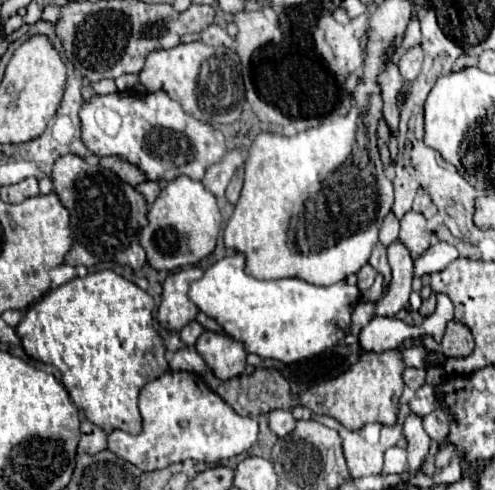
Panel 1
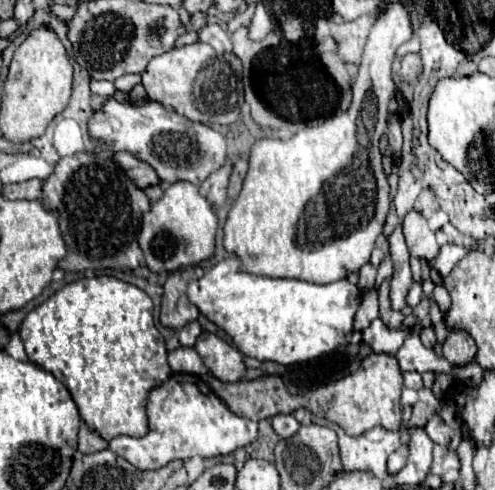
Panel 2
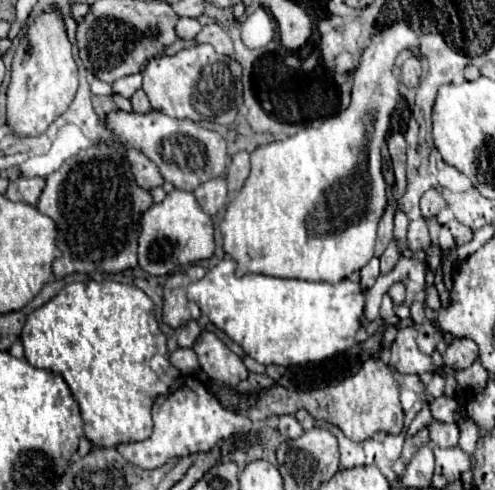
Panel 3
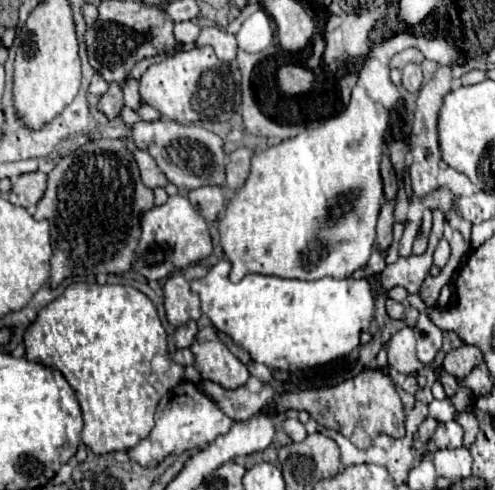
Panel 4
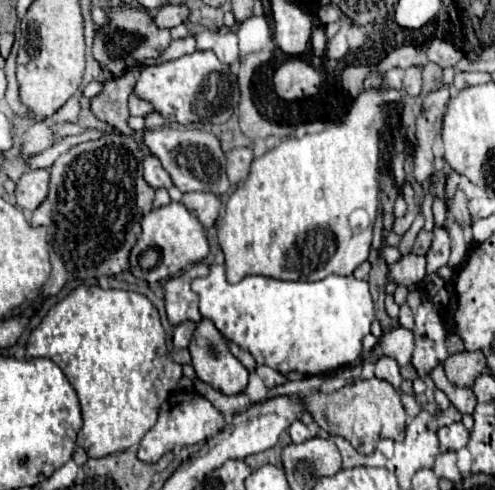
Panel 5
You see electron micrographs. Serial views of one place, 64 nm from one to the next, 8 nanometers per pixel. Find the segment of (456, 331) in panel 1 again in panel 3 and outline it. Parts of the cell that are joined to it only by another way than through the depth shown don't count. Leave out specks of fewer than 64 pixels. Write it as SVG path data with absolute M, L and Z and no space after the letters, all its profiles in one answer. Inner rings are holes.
M456 338L444 352L444 364L456 370L468 368L478 358L478 346L470 338Z

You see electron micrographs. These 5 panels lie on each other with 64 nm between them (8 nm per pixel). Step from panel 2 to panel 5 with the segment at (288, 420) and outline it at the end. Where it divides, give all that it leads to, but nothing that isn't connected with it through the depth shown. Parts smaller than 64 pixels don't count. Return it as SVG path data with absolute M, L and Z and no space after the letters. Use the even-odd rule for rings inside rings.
M294 420L294 422L290 424L288 434L290 434L292 442L296 442L296 444L298 444L298 442L304 442L304 440L308 440L308 438L312 438L310 432L308 432L308 428L306 428L300 420Z

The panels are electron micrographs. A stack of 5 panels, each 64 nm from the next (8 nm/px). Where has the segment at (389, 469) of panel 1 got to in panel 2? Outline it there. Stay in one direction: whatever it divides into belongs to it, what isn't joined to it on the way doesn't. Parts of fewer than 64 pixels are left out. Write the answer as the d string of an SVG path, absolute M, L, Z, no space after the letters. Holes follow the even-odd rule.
M400 446L396 452L392 452L388 456L388 472L390 474L396 474L404 468L406 464L406 458L408 458L408 446Z

